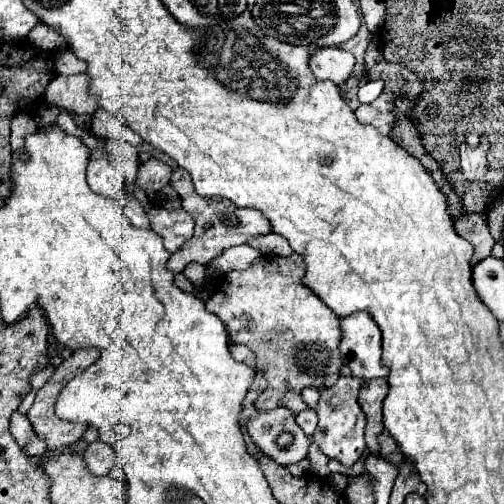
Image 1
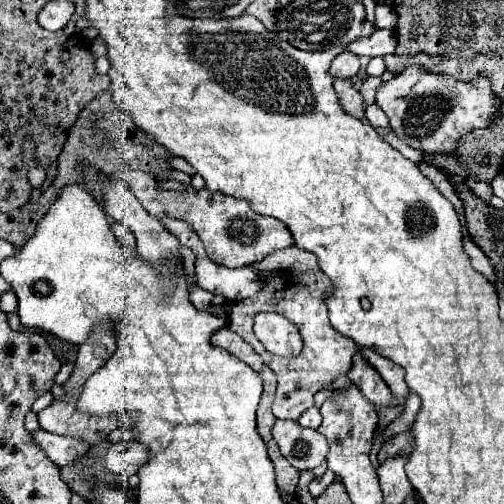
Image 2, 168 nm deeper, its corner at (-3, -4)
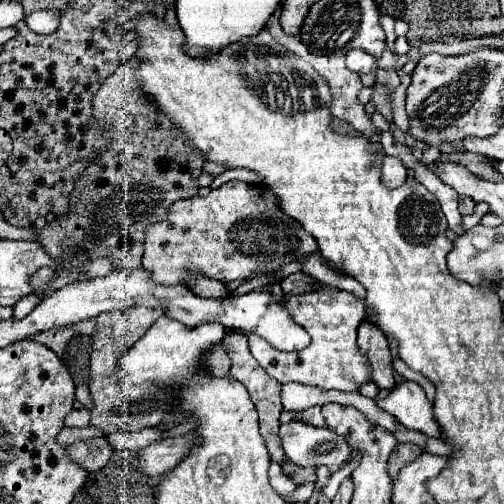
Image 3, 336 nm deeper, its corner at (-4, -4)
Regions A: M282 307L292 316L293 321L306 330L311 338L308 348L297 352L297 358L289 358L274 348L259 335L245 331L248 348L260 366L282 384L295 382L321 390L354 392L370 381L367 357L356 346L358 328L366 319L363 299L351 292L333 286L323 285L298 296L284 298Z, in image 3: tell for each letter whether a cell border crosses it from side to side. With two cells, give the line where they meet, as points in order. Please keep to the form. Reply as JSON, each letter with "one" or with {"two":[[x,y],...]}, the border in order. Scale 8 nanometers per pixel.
{"A":"one"}

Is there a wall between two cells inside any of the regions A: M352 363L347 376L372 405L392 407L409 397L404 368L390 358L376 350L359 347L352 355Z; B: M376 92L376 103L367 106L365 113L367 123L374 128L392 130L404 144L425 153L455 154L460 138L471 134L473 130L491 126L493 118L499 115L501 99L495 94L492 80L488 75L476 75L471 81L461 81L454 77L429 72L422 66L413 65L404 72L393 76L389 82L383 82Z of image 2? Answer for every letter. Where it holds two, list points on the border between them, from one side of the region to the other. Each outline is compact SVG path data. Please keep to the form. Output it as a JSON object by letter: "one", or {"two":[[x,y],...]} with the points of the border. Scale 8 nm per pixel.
{"A":{"two":[[360,350],[363,357],[379,373],[391,391],[391,402],[393,404]]},"B":{"two":[[375,104],[386,115],[388,124],[391,127]]}}

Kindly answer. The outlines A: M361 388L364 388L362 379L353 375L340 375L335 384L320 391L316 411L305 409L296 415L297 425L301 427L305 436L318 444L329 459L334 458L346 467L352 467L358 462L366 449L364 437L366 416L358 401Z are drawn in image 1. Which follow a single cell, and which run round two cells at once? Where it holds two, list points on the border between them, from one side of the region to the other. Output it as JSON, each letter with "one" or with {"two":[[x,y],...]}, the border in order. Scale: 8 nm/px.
{"A":{"two":[[316,411],[317,425],[311,439]]}}

